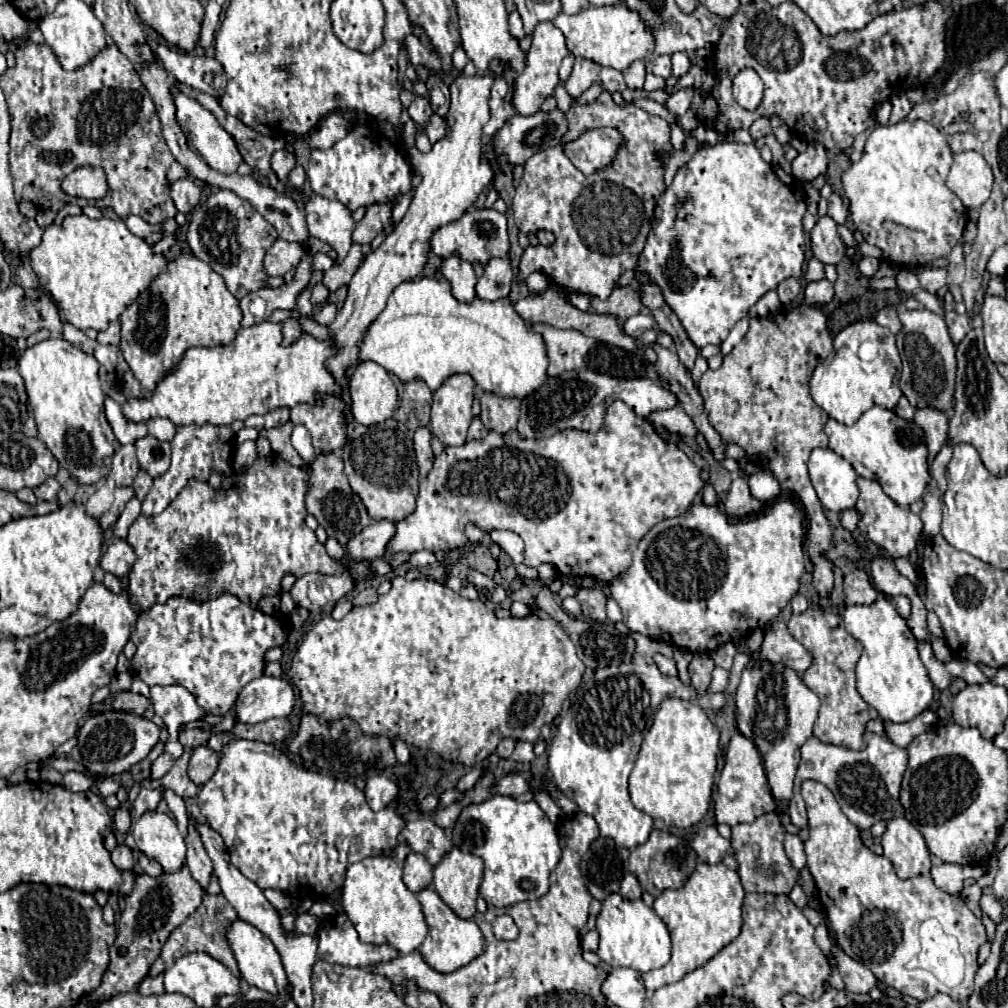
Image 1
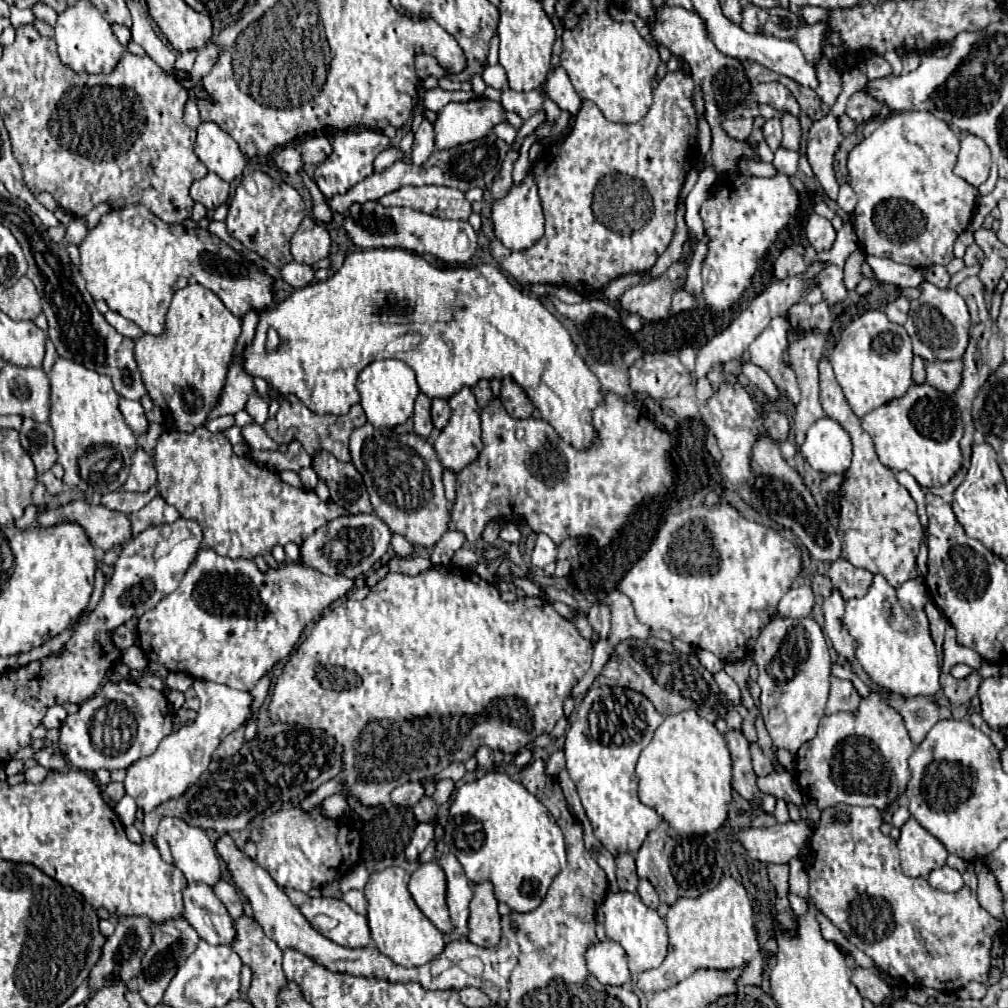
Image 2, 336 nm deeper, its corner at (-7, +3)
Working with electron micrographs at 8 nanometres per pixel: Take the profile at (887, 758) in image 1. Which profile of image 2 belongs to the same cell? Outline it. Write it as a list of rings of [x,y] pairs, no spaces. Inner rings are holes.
[[[871,692],[861,700],[857,712],[835,712],[821,718],[815,738],[797,752],[797,780],[819,810],[841,802],[885,810],[905,792],[911,778],[907,760],[913,752],[915,744],[899,712],[895,712],[879,692]]]

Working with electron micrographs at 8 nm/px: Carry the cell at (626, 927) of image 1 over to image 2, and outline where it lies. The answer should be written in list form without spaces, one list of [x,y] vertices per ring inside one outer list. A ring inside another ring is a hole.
[[[609,892],[603,902],[605,912],[605,932],[607,938],[619,942],[627,952],[627,962],[631,974],[639,974],[651,968],[657,968],[667,956],[667,928],[665,922],[659,918],[657,910],[647,908],[639,894],[633,892]]]

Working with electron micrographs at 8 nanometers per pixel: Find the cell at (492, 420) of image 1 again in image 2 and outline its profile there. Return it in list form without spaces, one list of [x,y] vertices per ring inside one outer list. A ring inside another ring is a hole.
[[[503,378],[503,386],[501,386],[501,394],[499,396],[501,396],[501,402],[503,402],[505,410],[513,418],[529,418],[531,412],[535,410],[535,406],[529,400],[529,396],[511,378]]]

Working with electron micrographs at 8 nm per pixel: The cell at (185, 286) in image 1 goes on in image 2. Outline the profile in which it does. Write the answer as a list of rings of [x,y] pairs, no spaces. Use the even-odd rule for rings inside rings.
[[[201,284],[175,292],[161,336],[145,334],[135,340],[135,360],[153,404],[171,420],[171,430],[191,434],[207,422],[225,386],[225,376],[241,334],[241,320]]]

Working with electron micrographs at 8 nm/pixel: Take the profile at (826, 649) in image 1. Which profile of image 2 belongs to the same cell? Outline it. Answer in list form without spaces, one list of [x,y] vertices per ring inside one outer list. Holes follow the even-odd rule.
[[[831,678],[831,692],[829,692],[825,714],[855,712],[859,706],[859,700],[861,700],[861,696],[857,694],[855,686],[849,680]]]

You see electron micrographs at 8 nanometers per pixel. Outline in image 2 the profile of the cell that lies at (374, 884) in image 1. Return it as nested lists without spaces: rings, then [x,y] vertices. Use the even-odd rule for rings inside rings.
[[[385,868],[383,872],[371,874],[365,886],[365,896],[369,902],[369,930],[375,946],[381,954],[391,958],[399,966],[423,966],[439,956],[445,948],[445,934],[423,916],[419,906],[415,904],[411,892],[407,890],[409,872],[403,868]]]

